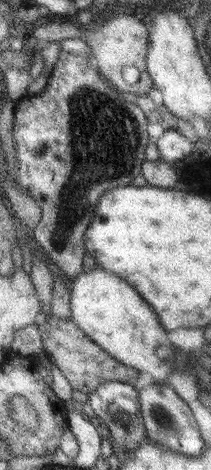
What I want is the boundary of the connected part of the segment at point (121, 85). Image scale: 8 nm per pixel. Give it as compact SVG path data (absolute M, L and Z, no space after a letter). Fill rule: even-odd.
M116 16L108 24L100 26L98 30L90 30L80 25L71 26L69 23L53 24L40 22L40 18L30 21L31 28L28 27L28 34L38 39L40 43L60 42L67 38L75 38L84 41L90 48L93 59L95 60L96 70L104 76L105 80L112 84L121 93L129 92L134 95L147 94L153 86L149 74L146 70L146 55L148 44L148 32L142 22L130 16ZM125 66L134 66L138 70L138 80L133 84L124 81L122 70Z

